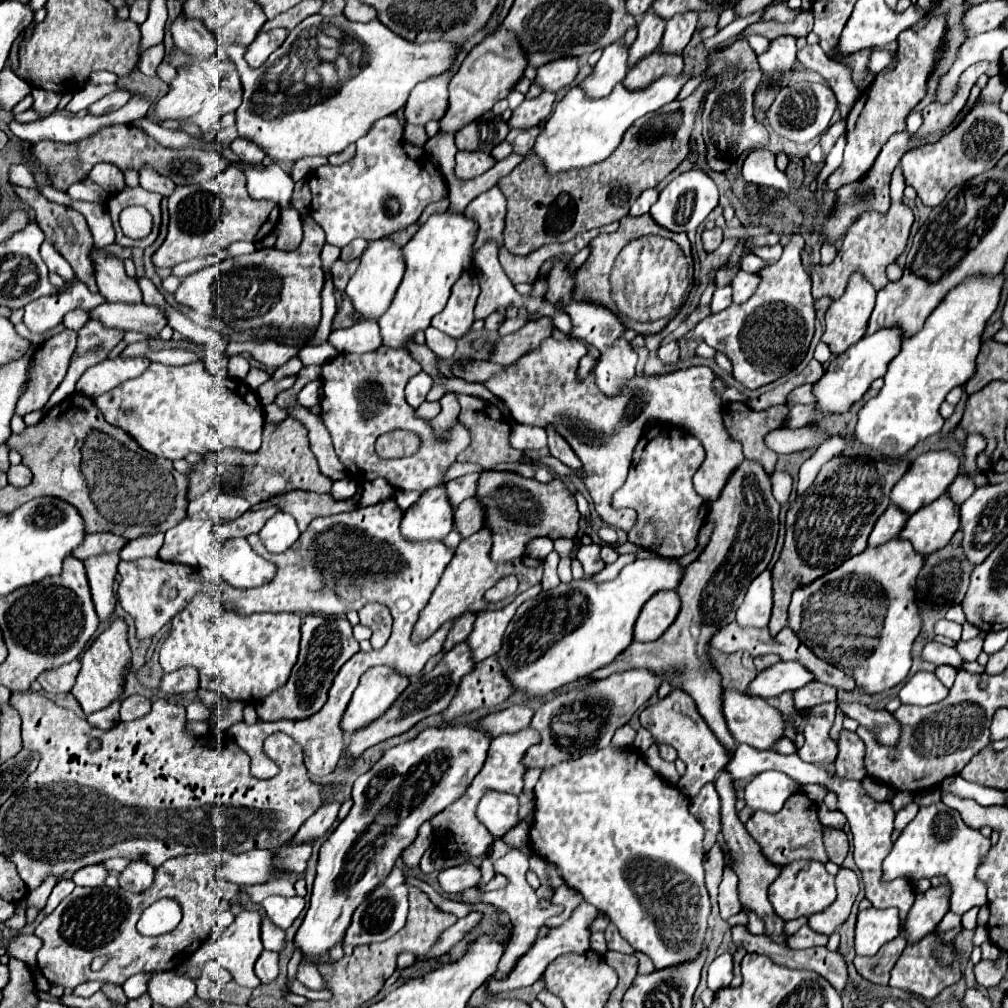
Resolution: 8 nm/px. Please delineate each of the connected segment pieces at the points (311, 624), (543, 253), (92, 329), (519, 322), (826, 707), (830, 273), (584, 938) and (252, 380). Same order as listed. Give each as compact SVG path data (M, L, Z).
M306 616L302 620L302 642L300 642L300 656L288 682L272 692L264 702L256 704L258 716L264 722L272 720L300 720L312 716L320 706L324 706L328 688L342 664L346 664L356 652L360 650L354 634L352 624L346 618L322 618L322 616Z
M619 221L613 222L604 228L594 228L588 230L584 234L578 234L576 238L572 238L570 242L564 242L564 244L548 244L548 246L542 246L540 250L528 254L528 256L514 256L510 254L506 248L500 248L500 264L506 272L506 276L514 282L514 284L534 284L540 276L540 268L542 264L552 258L554 254L568 254L568 256L574 256L576 252L580 252L584 246L588 246L588 242L598 236L598 234L612 233L614 230L618 230L620 226Z
M88 320L88 324L78 332L78 348L76 348L76 358L72 358L70 368L66 378L62 380L62 384L54 390L54 394L50 396L48 404L42 408L44 412L48 412L52 406L60 404L68 394L74 392L78 378L84 374L86 368L106 360L108 352L122 340L122 332L120 330L108 330L104 326L100 326L100 322L96 320Z
M520 316L516 318L507 318L498 329L498 333L502 336L511 334L523 327L527 321L527 319L521 318Z
M836 702L818 704L810 712L804 712L800 718L794 720L798 732L806 734L804 746L798 750L798 756L805 762L830 766L836 760L838 746L828 736L828 730L834 722Z
M896 168L889 186L890 210L886 214L864 214L864 218L860 218L860 222L856 222L856 226L852 226L852 230L848 230L848 234L844 236L836 260L828 266L814 266L814 270L812 270L812 296L814 298L830 296L832 300L838 300L844 294L844 288L848 284L848 276L856 270L864 272L864 276L876 286L876 290L880 290L888 284L886 266L896 262L896 258L904 252L906 240L910 234L910 226L914 222L912 208L908 208L902 202L904 186L906 184L904 184L902 170Z
M582 902L576 910L574 910L574 914L570 916L570 920L566 920L562 926L558 926L558 928L552 928L544 938L540 938L540 940L536 940L536 944L532 944L532 948L528 950L528 954L524 954L524 956L520 956L518 958L518 962L516 962L516 966L504 976L504 978L490 978L488 982L486 982L486 988L488 988L488 994L502 994L502 992L508 992L508 990L516 990L516 988L522 988L522 986L530 986L530 984L534 984L542 974L544 974L544 970L546 970L546 966L554 960L554 958L558 958L558 956L562 956L562 954L566 954L566 952L584 952L584 950L588 950L590 946L588 946L588 940L590 940L590 922L592 922L592 918L596 918L600 914L600 910L596 910L592 904L588 904L588 902Z
M252 368L252 370L248 372L248 376L246 376L244 382L246 382L248 386L252 386L252 390L256 390L262 382L265 382L270 378L271 376L268 372L264 372L264 370L260 370L260 368Z

